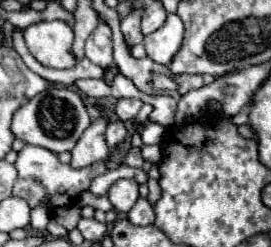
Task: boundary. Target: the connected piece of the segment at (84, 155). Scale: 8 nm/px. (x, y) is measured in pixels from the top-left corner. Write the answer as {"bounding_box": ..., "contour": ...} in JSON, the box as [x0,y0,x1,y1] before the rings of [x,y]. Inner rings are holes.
{"bounding_box":[71,119,109,169],"contour":[[[97,119],[91,123],[91,127],[81,135],[81,139],[77,141],[77,145],[71,151],[71,167],[73,169],[81,169],[81,167],[89,167],[97,161],[103,161],[109,155],[109,147],[105,143],[105,127],[107,121],[105,119]]]}

